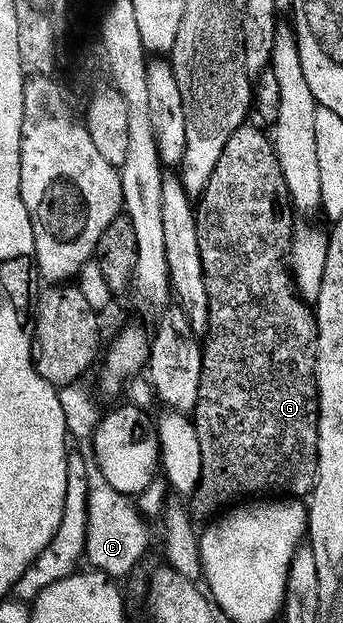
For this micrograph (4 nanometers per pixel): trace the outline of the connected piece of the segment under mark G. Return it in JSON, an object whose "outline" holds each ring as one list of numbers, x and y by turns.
{"outline":[[246,120,233,132,230,140,226,140,226,148,222,148,222,156,218,156,218,164,214,164,214,172,210,172,210,180,206,184,204,193,199,195,194,206,198,249,201,253,202,272,208,289,209,310,206,337,203,339,200,352,199,402,196,403,194,409,194,423,202,456,201,478,190,495,190,513,192,518,196,520,199,518,211,519,213,516,219,515,225,508,231,507,241,500,251,499,253,496,311,495,312,483,315,482,318,472,316,420,320,409,316,403,316,315,313,307,300,297,290,273,289,263,286,261,292,249,294,237,294,225,292,226,294,207,289,199,286,182,272,147,272,139,265,131,263,134,259,128,261,129,255,121]]}

